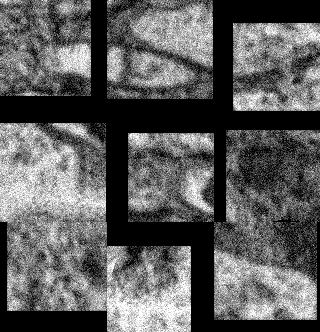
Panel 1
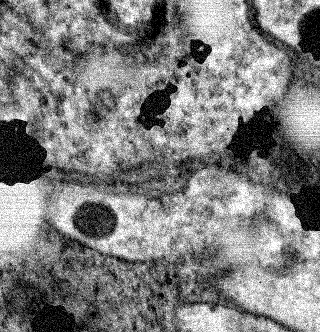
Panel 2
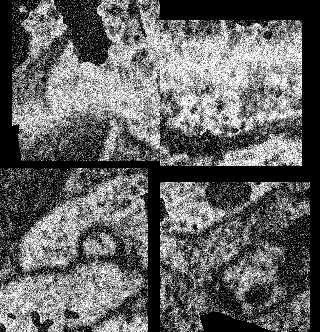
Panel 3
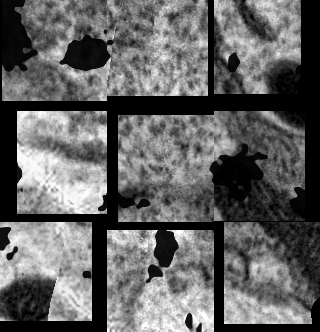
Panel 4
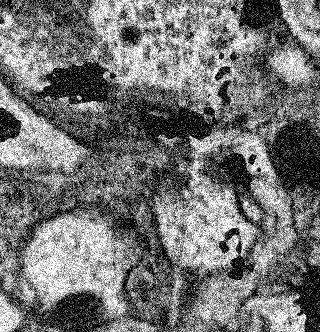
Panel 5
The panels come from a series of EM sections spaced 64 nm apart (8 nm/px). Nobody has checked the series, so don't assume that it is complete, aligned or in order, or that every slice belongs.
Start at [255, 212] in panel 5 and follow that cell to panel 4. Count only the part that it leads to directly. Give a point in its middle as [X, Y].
[229, 262]

